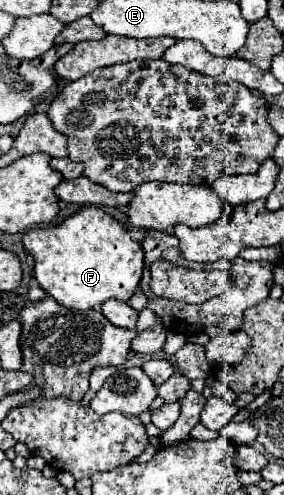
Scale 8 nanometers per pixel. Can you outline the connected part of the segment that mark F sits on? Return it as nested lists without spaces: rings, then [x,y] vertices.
[[[95,206],[77,210],[61,224],[27,230],[23,246],[35,260],[33,276],[39,286],[65,308],[97,308],[109,298],[127,302],[143,274],[141,244],[131,240],[123,224]]]

